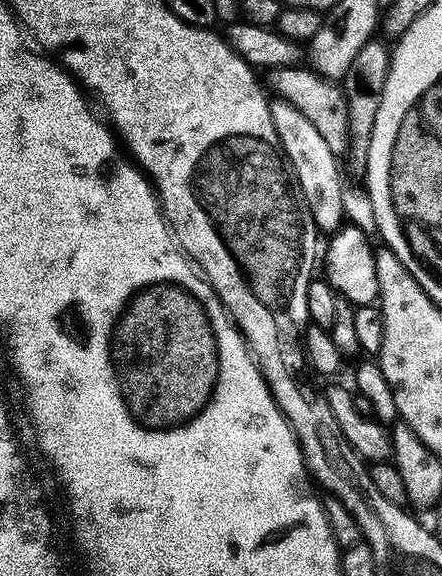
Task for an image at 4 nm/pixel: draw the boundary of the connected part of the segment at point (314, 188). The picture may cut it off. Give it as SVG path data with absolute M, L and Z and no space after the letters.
M281 100L271 101L270 111L276 124L276 132L280 136L282 153L294 170L298 186L302 189L302 197L306 199L306 208L310 212L319 231L337 232L343 229L342 217L346 214L346 194L342 191L342 170L338 167L339 155L328 148L328 144L320 136L320 132L301 112L296 112L292 104Z

